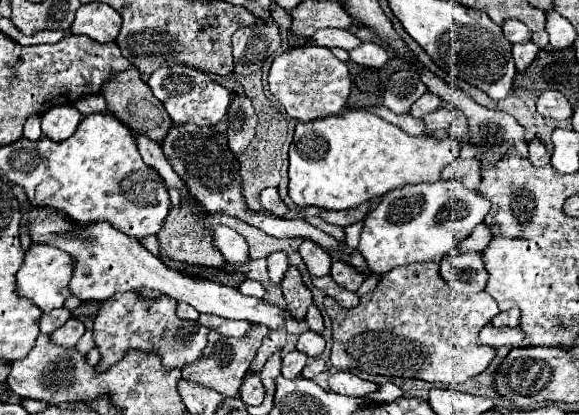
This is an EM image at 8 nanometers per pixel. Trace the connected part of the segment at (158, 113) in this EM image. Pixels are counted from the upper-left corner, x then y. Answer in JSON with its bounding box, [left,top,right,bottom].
[101,67,173,143]

